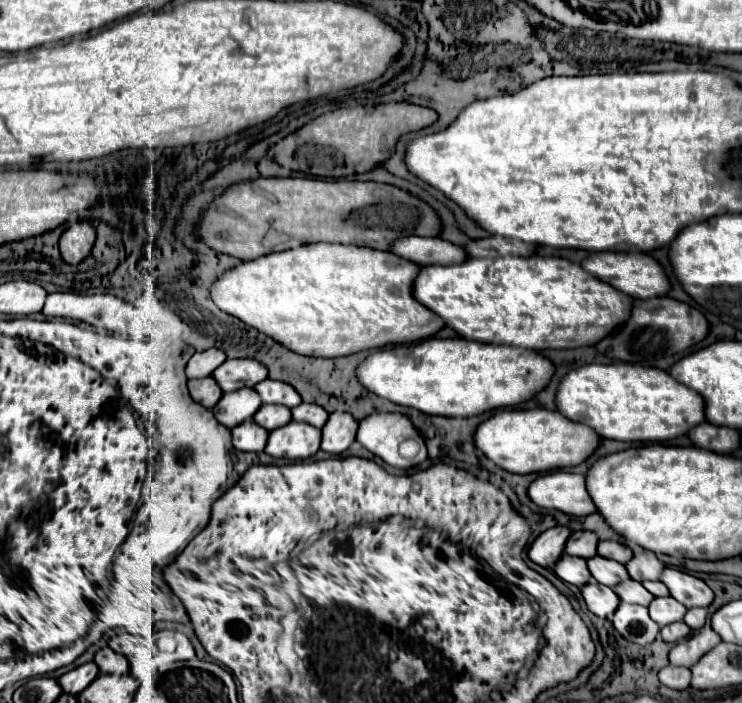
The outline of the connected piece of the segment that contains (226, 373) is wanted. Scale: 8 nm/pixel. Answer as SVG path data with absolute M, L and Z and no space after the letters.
M228 359L214 371L212 377L216 377L222 391L228 393L242 387L254 387L268 377L268 371L264 365L252 359Z

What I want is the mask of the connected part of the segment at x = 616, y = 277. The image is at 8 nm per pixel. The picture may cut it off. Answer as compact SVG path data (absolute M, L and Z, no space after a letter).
M604 251L604 253L594 253L588 259L582 261L582 267L596 275L598 279L610 283L612 287L616 287L622 293L628 293L636 299L650 299L650 297L662 297L668 295L668 291L672 289L664 267L650 257L648 253L612 253L612 251Z

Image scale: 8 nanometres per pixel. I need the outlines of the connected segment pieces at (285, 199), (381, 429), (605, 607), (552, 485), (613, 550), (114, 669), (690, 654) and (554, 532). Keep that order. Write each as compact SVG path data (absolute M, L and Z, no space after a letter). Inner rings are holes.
M272 177L228 187L204 213L198 233L212 249L250 261L316 241L390 249L400 237L420 233L432 233L432 237L440 235L442 221L428 203L394 185Z
M372 413L364 421L360 421L356 439L368 451L382 457L392 467L408 469L422 463L428 457L422 435L412 425L412 421L402 413ZM408 437L414 437L420 441L420 453L412 459L404 459L398 453L398 445Z
M588 583L586 587L582 587L582 597L586 601L586 607L602 619L612 615L620 605L620 597L616 597L616 593L610 587L600 583Z
M566 471L546 473L530 485L528 493L540 507L560 509L576 517L598 513L586 489L586 475L574 475Z
M600 541L598 545L598 555L614 559L618 563L628 563L632 559L632 549L620 541Z
M104 647L96 653L94 663L100 665L102 673L114 673L114 675L124 675L128 673L128 659L116 651L112 651L110 647Z
M706 625L704 629L694 633L690 639L684 639L674 645L674 649L670 651L670 663L678 667L692 667L696 665L696 661L700 661L700 657L704 657L720 641L722 641L720 635Z
M558 525L558 527L552 527L548 531L544 531L530 547L528 551L528 557L542 565L542 567L552 567L560 555L564 553L564 545L570 537L572 529L570 527L564 527L564 525Z

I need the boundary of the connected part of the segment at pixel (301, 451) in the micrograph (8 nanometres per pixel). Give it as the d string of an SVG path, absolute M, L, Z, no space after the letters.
M290 421L288 425L270 431L266 453L284 459L308 459L320 449L322 431L300 421Z

